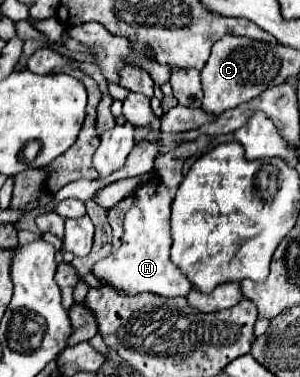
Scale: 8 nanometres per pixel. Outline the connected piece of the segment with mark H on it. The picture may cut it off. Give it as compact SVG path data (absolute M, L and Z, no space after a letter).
M151 180L151 184L141 186L133 196L133 206L125 214L125 234L123 246L99 260L93 266L93 274L119 292L137 294L137 292L153 292L165 298L187 296L191 292L191 282L181 274L181 270L171 262L171 196L169 188L161 180Z

